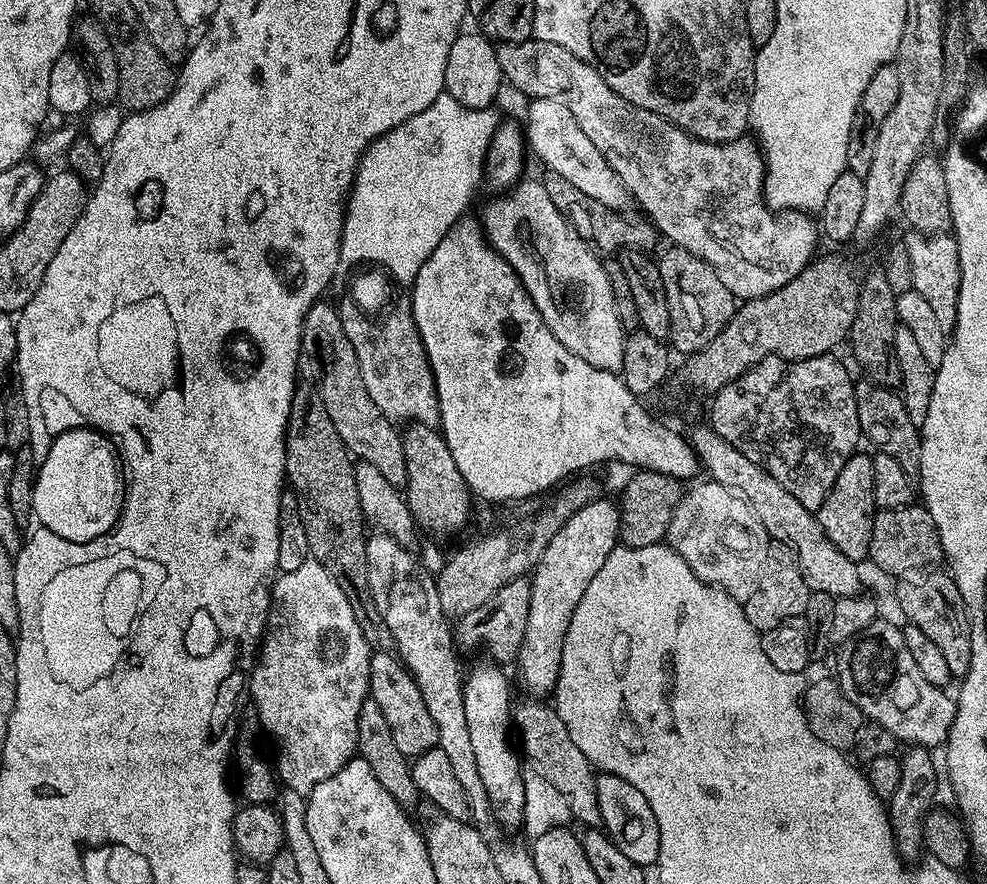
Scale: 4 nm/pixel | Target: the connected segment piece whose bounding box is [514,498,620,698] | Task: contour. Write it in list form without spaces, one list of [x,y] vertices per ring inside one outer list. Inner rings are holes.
[[[605,498],[592,500],[578,514],[574,514],[550,538],[550,546],[542,554],[542,558],[536,563],[530,573],[532,589],[530,590],[530,614],[526,614],[526,636],[522,638],[520,654],[516,657],[515,667],[520,667],[520,680],[529,697],[544,698],[544,695],[555,693],[558,682],[558,670],[562,666],[562,642],[566,642],[566,630],[570,630],[570,618],[574,618],[574,610],[581,600],[582,594],[586,594],[586,586],[594,579],[594,574],[602,570],[606,558],[618,547],[620,535],[619,509],[615,503],[612,504]]]

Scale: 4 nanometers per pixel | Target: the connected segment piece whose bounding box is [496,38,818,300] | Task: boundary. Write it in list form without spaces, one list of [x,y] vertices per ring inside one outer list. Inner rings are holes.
[[[533,38],[521,44],[502,44],[497,47],[496,54],[503,79],[508,84],[512,83],[524,98],[558,98],[570,109],[570,114],[578,118],[578,126],[582,126],[586,138],[590,138],[590,142],[598,146],[618,178],[622,178],[635,203],[636,200],[640,203],[639,211],[647,217],[657,233],[663,239],[665,236],[675,247],[690,250],[690,254],[695,256],[702,254],[702,259],[708,264],[714,260],[712,269],[718,274],[718,278],[722,278],[726,290],[730,290],[733,296],[739,298],[742,294],[752,294],[753,300],[770,294],[780,288],[780,282],[790,282],[807,264],[812,263],[816,254],[817,221],[806,212],[786,211],[777,214],[768,207],[764,200],[764,157],[755,139],[741,138],[732,140],[729,144],[715,144],[694,138],[676,124],[671,124],[666,117],[634,106],[626,102],[626,98],[614,94],[614,90],[606,86],[598,70],[574,58],[570,50],[554,46],[554,42],[542,42]],[[712,228],[714,234],[720,238],[710,238]],[[716,240],[724,240],[730,250],[718,250]],[[728,254],[758,264],[760,270],[764,270],[760,272],[764,278],[758,280],[756,272],[752,274],[744,270],[732,270]]]

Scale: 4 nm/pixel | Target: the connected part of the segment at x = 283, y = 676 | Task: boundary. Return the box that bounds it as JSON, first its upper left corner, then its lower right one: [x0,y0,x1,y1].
[247,558,373,797]

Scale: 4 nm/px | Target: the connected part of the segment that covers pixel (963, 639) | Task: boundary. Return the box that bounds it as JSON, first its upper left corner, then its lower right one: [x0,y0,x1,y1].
[896,570,970,678]

